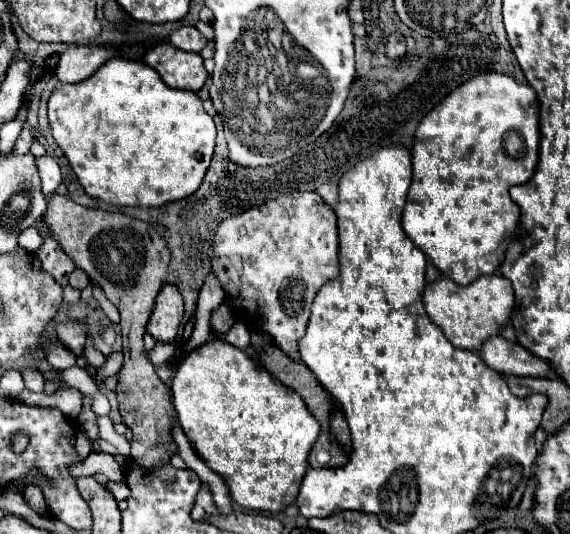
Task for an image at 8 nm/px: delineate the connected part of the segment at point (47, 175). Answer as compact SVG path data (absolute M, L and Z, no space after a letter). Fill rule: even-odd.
M57 165L39 167L39 177L41 177L41 185L43 185L45 195L53 195L57 191L57 187L61 185L61 171Z

